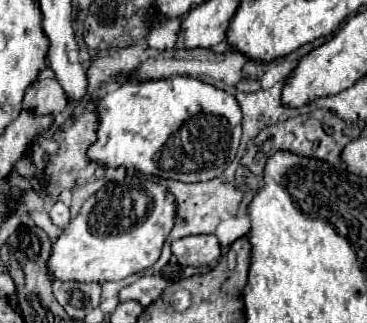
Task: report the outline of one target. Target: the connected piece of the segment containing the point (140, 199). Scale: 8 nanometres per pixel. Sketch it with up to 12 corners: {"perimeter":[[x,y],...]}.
{"perimeter":[[129,172],[93,194],[53,244],[61,282],[153,266],[173,194]]}

